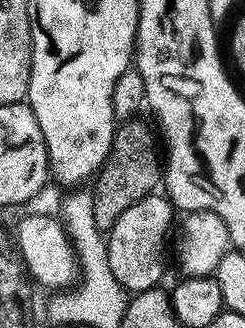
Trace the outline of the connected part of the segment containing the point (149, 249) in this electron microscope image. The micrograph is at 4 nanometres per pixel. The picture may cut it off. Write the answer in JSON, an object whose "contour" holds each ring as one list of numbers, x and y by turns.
{"contour":[[152,194,124,210,108,231,105,247,108,250,109,268,113,278,128,293,136,294,160,285,159,280,165,270,165,242,173,222,173,213,175,208,169,198]]}

